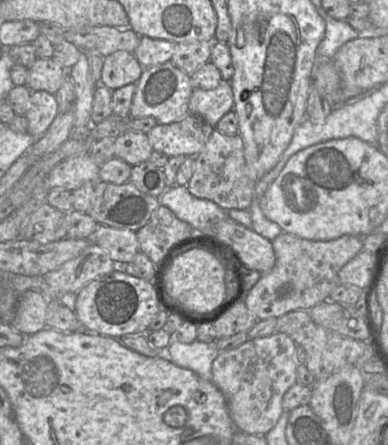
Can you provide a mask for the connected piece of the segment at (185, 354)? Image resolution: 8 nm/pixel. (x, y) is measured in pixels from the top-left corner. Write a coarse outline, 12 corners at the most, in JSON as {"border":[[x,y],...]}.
{"border":[[173,340],[160,357],[208,381],[214,343]]}

